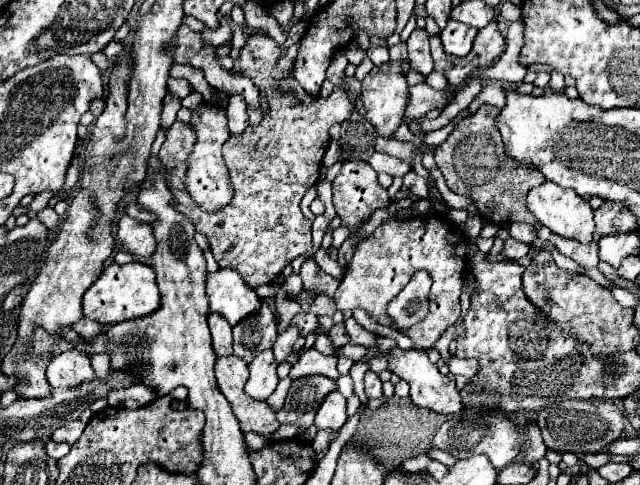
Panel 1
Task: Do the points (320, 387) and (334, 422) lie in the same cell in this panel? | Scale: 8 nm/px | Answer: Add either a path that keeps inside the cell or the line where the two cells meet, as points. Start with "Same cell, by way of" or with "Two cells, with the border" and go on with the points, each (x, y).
Two cells, with the border (314, 424), (317, 410), (322, 406), (324, 399), (332, 391), (337, 391)

